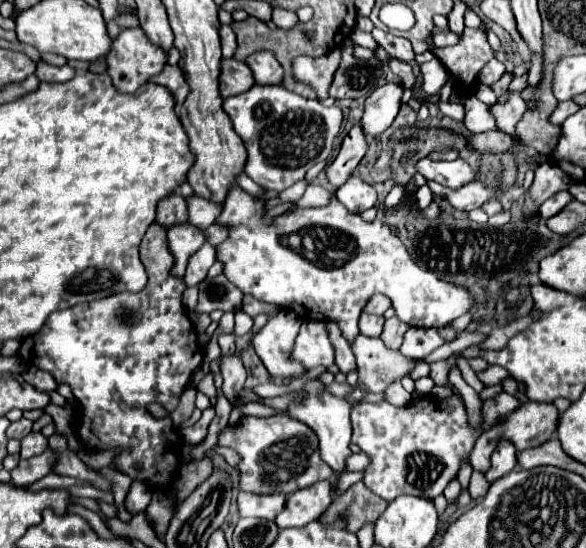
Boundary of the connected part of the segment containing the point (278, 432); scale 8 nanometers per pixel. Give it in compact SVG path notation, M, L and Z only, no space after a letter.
M289 415L275 417L245 417L235 429L223 429L219 435L219 445L233 447L241 453L239 473L241 491L255 493L289 493L289 487L303 489L317 481L333 481L333 471L321 459L317 447L317 435L305 427L305 423L291 419Z

